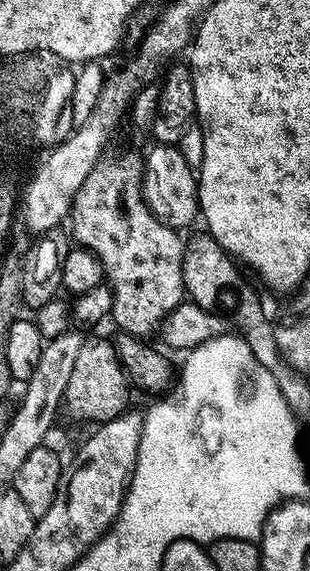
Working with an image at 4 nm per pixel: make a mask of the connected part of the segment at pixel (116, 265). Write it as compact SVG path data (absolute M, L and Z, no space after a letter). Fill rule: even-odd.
M138 154L136 155L120 155L117 159L108 159L108 157L101 158L93 167L93 171L86 177L82 183L82 187L78 189L77 195L73 198L72 210L70 212L70 224L72 223L72 235L76 238L75 242L79 246L84 247L88 251L93 251L96 256L102 261L104 266L104 273L107 282L112 289L112 314L111 318L116 319L116 323L120 326L119 330L125 335L135 335L137 337L148 337L152 330L154 332L161 326L164 319L180 303L186 299L186 294L183 285L182 263L185 240L180 239L181 232L174 227L167 227L164 223L158 221L158 217L154 217L152 210L146 205L144 200L144 172L142 170L142 159Z

